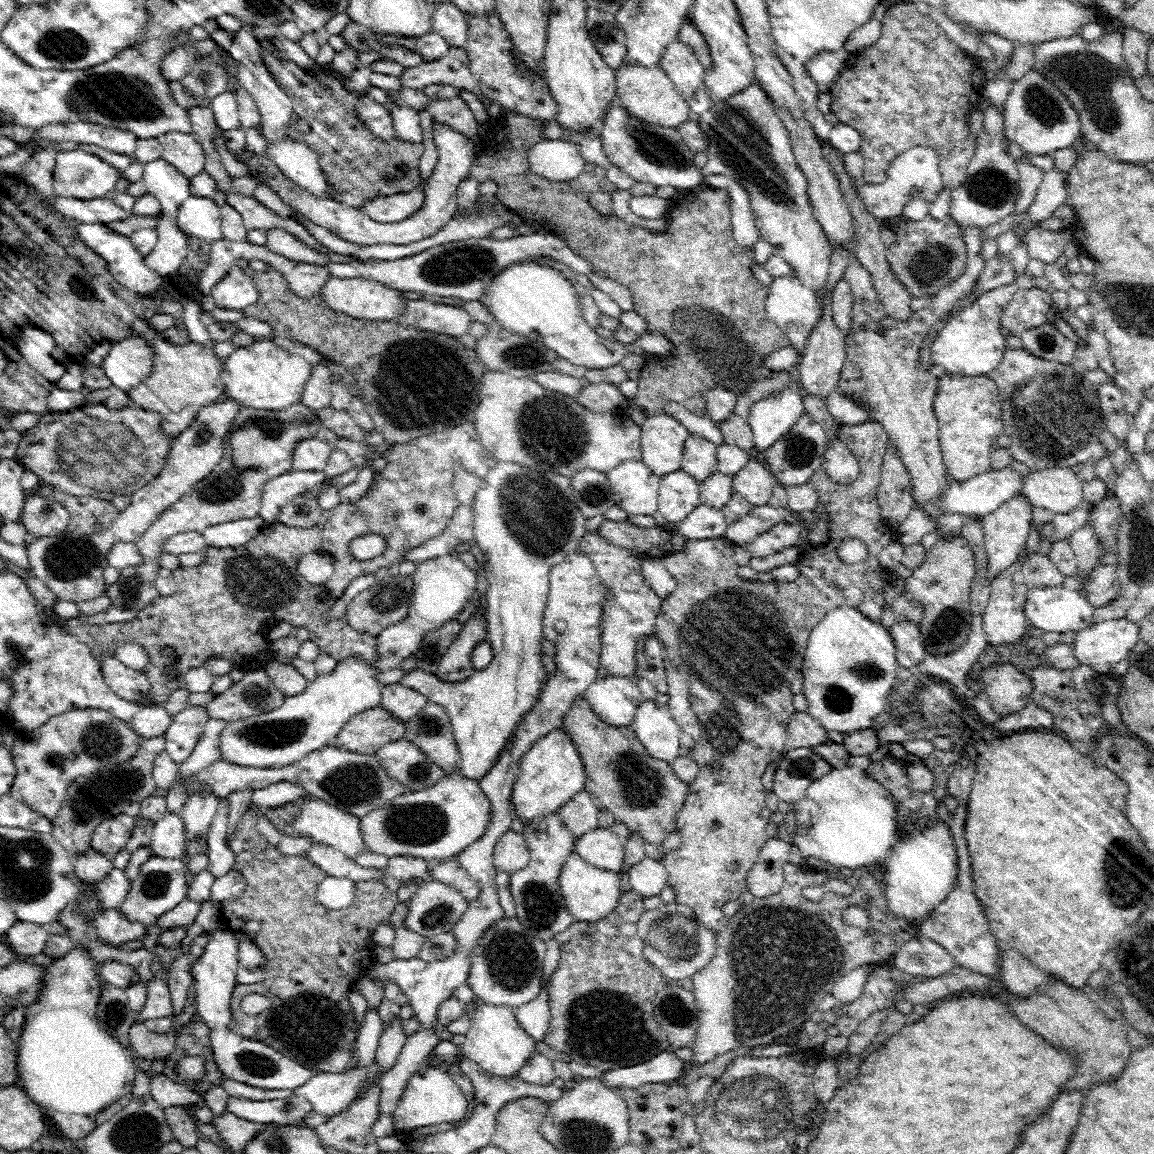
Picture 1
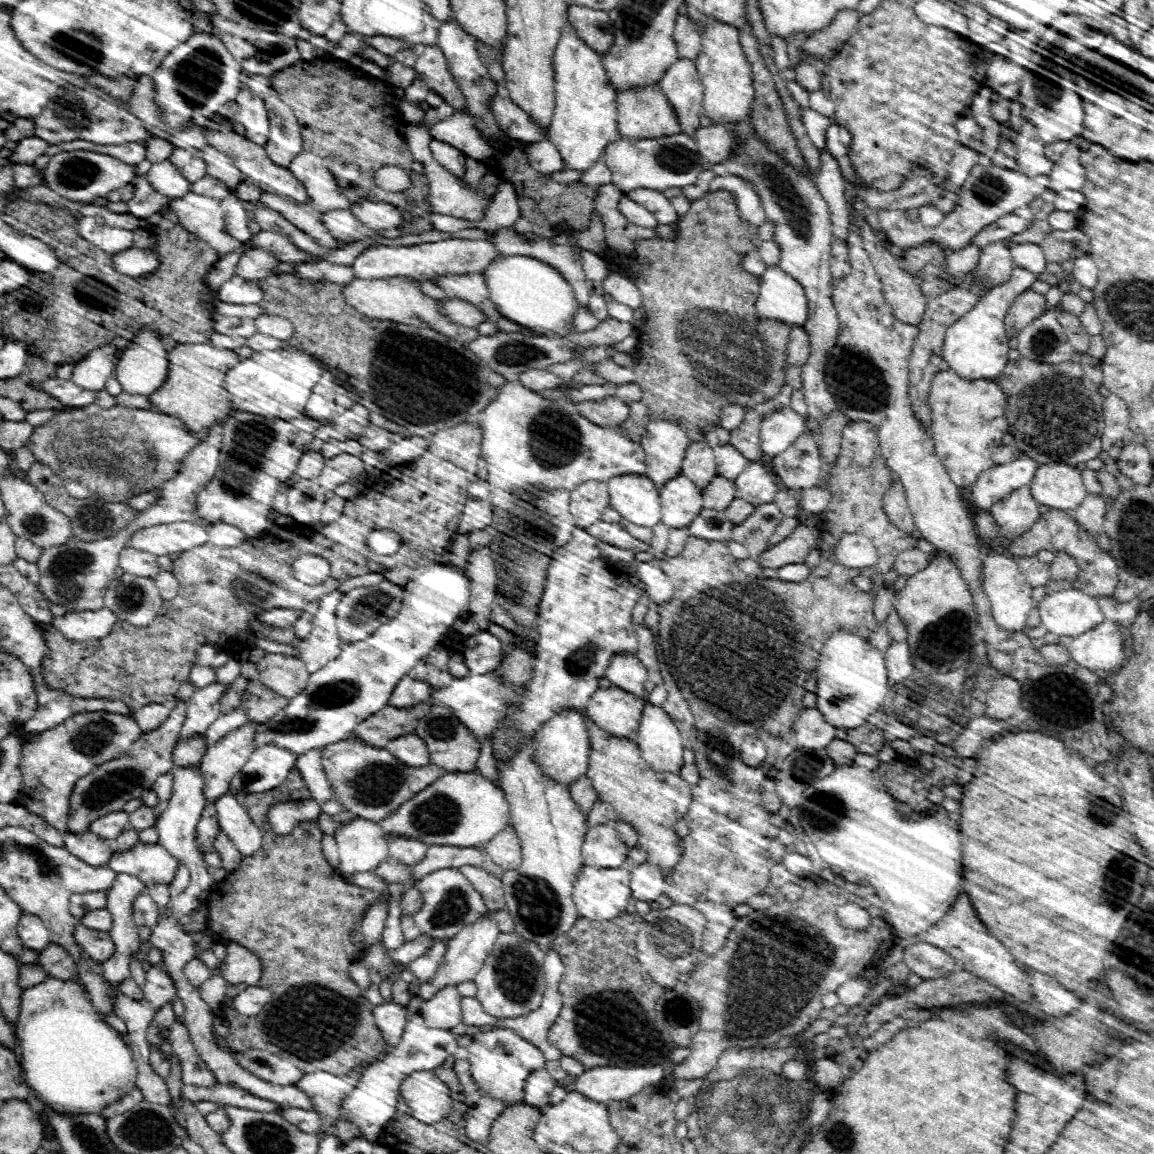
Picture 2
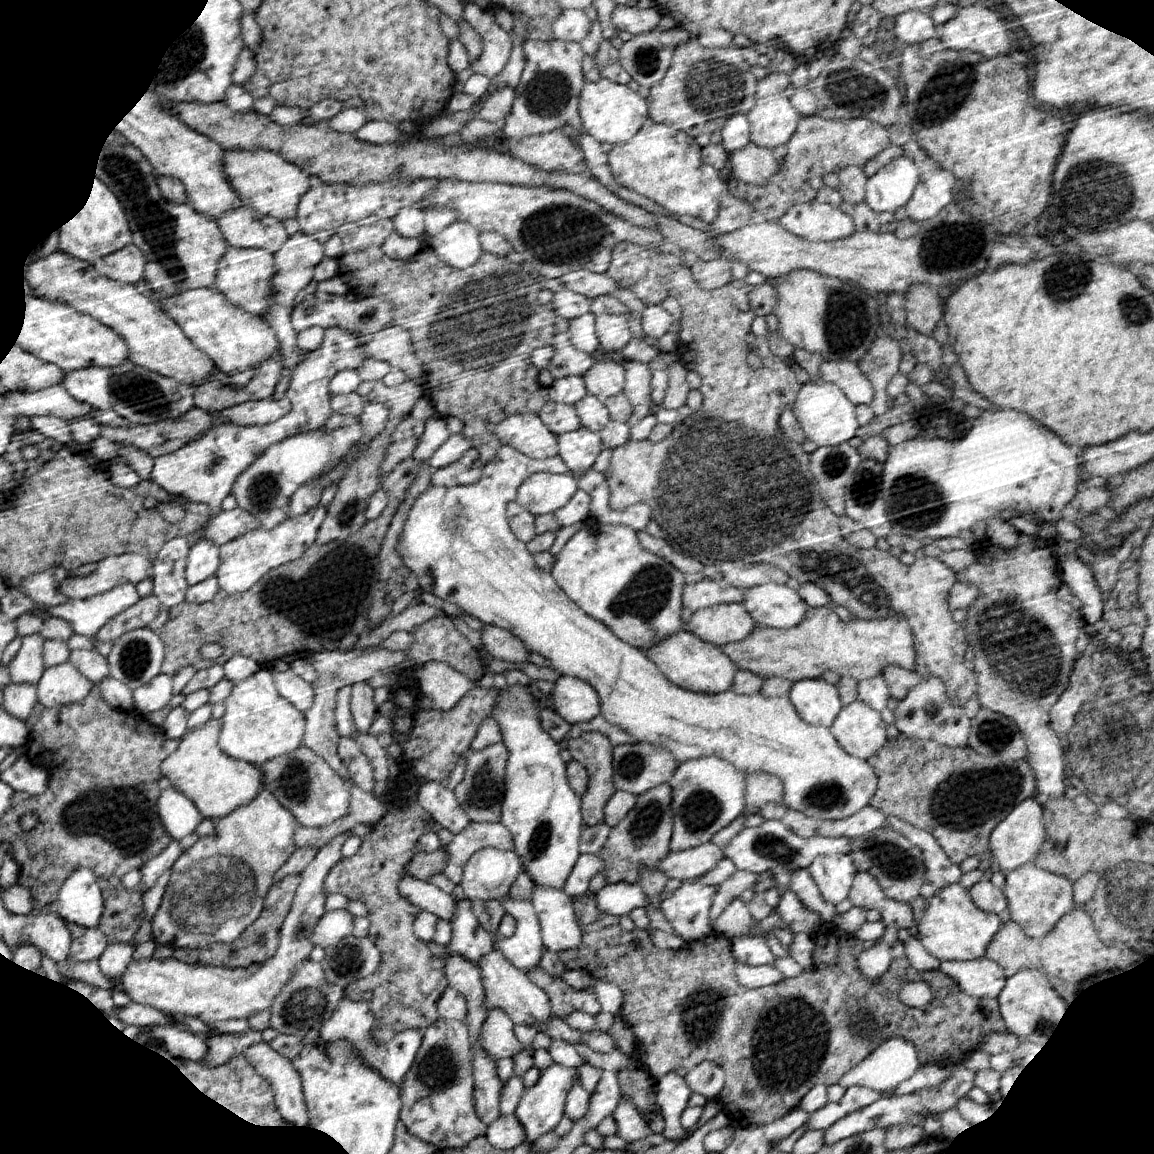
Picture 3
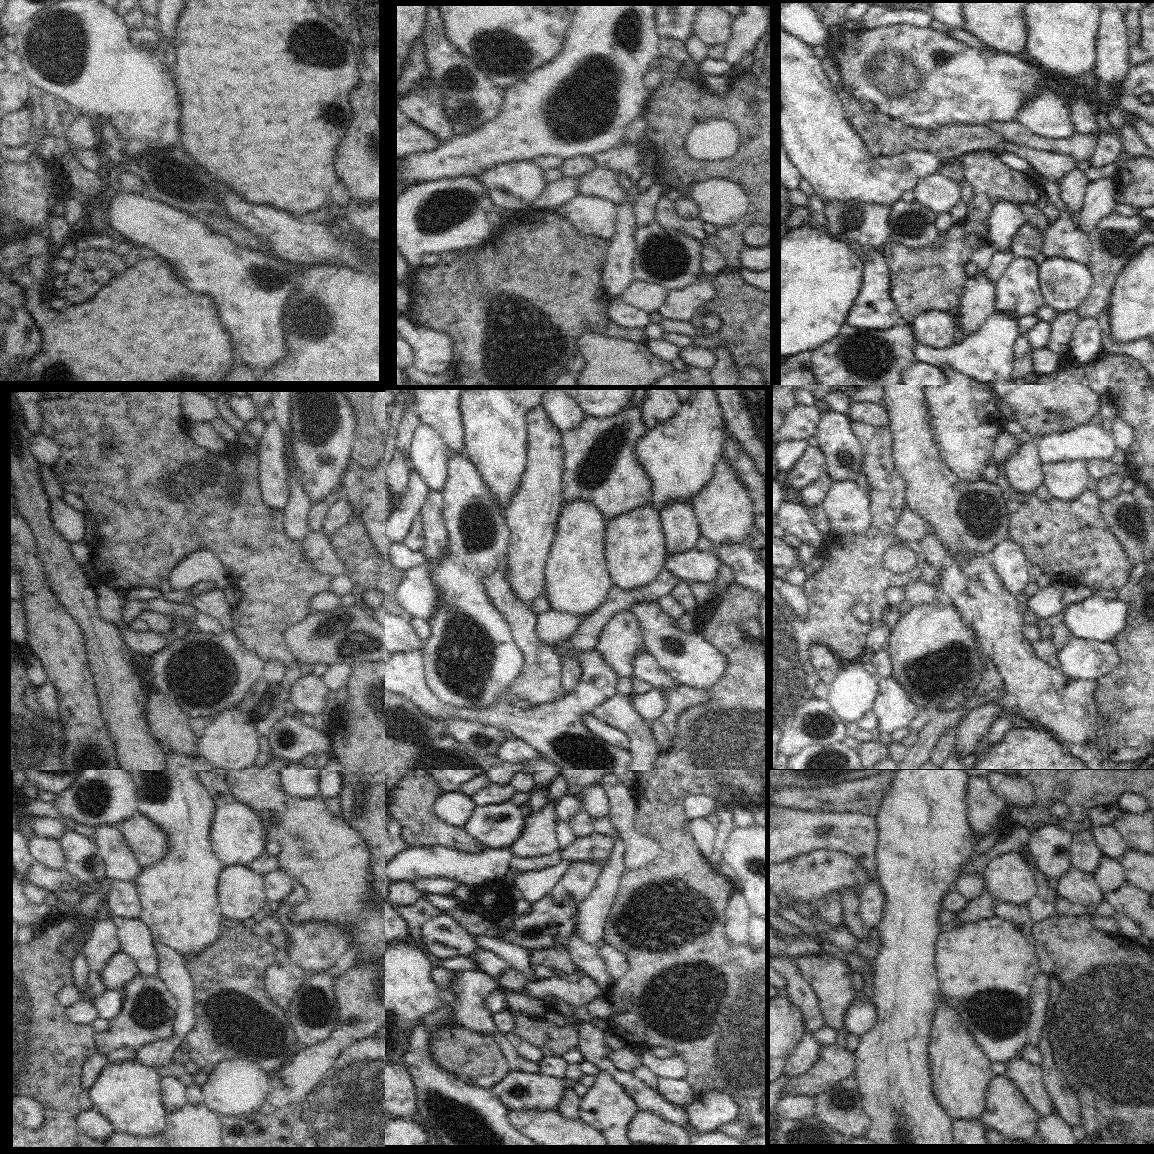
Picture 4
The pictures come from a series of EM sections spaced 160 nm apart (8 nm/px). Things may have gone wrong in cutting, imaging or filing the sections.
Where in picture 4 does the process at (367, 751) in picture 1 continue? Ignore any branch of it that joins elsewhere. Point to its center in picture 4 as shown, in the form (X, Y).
(835, 1063)

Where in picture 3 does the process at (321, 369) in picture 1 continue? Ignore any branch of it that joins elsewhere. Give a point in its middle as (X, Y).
(298, 691)

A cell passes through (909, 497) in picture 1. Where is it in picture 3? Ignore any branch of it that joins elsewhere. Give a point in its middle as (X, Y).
(713, 274)

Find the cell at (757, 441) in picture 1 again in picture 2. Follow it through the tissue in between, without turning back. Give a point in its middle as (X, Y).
(783, 427)

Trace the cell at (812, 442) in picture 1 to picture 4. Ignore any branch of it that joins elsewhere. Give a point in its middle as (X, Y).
(811, 465)

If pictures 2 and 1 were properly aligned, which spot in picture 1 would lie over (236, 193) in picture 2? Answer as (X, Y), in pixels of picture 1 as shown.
(236, 193)

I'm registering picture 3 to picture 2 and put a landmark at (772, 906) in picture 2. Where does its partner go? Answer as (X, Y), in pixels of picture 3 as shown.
(959, 600)

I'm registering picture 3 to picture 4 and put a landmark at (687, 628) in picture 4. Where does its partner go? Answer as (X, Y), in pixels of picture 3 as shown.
(361, 291)

